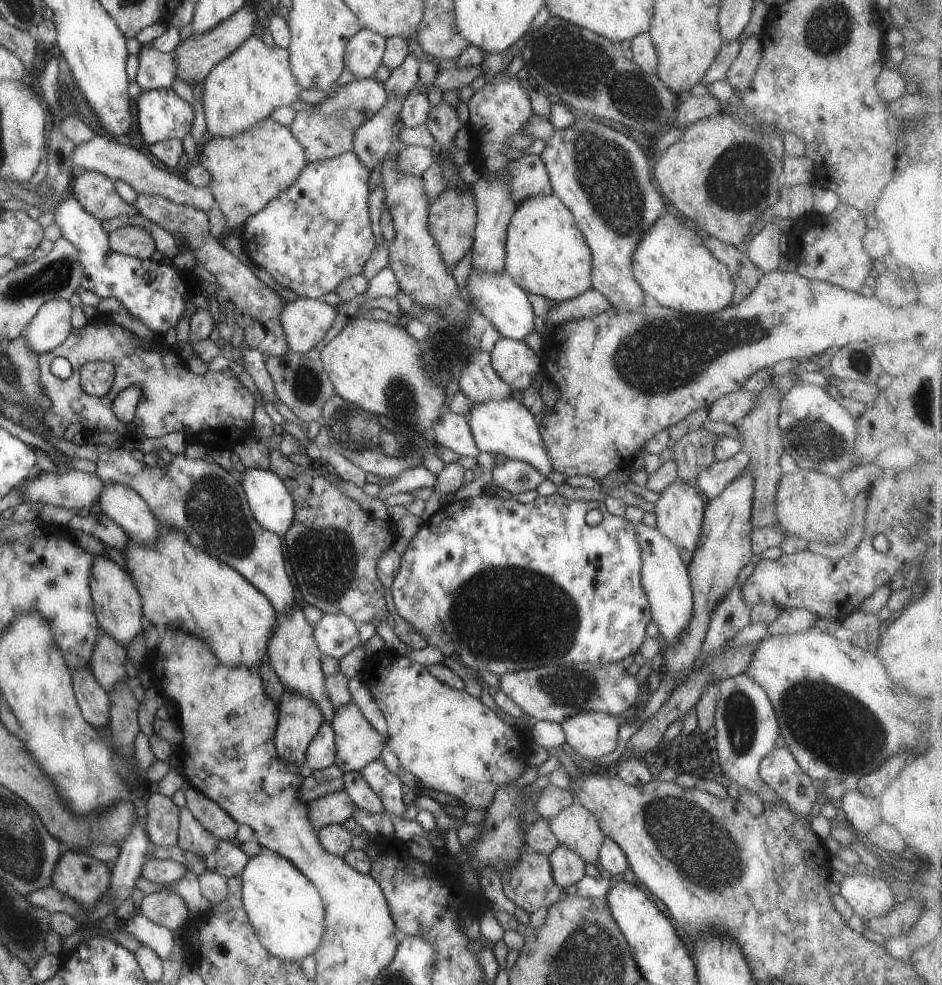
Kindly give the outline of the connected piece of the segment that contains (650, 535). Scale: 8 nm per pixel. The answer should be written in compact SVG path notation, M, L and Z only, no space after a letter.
M643 521L631 523L636 528L636 542L640 546L641 581L651 606L651 616L667 644L676 644L692 620L694 597L688 567L680 558L680 549L655 526L646 526Z

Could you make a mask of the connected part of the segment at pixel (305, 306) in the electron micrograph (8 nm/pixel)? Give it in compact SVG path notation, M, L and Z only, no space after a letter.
M298 297L286 303L280 314L280 324L290 351L305 353L314 348L330 330L335 316L334 305L322 299Z

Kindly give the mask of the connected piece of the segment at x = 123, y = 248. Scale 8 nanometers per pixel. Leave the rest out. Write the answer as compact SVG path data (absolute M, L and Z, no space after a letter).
M133 225L122 226L107 236L113 251L137 259L150 259L156 244L148 230Z

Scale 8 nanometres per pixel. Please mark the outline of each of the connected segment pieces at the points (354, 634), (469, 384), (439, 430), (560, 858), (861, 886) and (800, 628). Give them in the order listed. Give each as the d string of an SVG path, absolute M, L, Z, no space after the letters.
M324 614L313 628L320 652L336 660L363 645L358 634L360 623L346 614Z
M476 350L472 359L464 366L459 378L459 390L468 396L473 404L513 398L513 388L494 370L491 352L484 350Z
M445 410L443 415L434 422L433 431L437 446L450 448L460 456L476 458L480 454L468 426L468 419L464 415Z
M564 844L554 848L554 852L549 854L549 860L554 882L562 888L563 893L568 886L576 884L585 875L584 860Z
M846 874L839 886L840 895L852 906L853 914L864 920L888 914L896 903L890 886L880 874Z
M783 608L776 620L767 629L769 635L796 634L814 629L819 616L812 611L797 608Z

